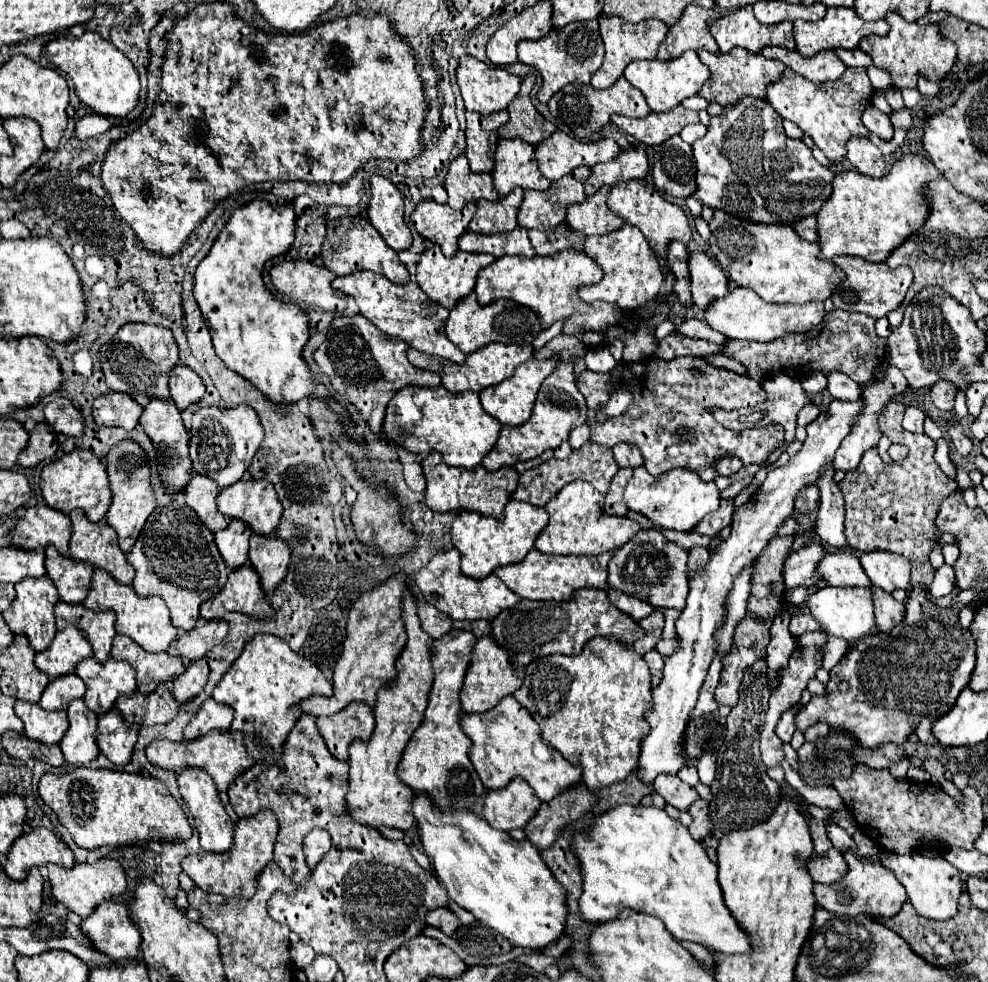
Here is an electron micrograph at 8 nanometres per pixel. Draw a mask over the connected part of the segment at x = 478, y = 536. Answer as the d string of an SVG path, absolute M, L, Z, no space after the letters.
M515 499L507 503L503 519L487 517L477 511L459 511L451 525L451 541L461 553L461 571L467 577L483 579L491 575L495 567L523 561L545 525L547 525L547 511L543 507L521 503Z

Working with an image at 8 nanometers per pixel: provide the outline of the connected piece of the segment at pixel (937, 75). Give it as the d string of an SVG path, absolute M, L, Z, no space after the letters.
M889 11L885 17L891 25L889 33L885 37L881 35L867 35L861 39L859 49L871 55L873 65L877 67L887 67L893 77L893 87L903 89L903 87L917 87L917 77L925 75L933 81L941 81L953 67L955 57L957 57L957 45L949 43L947 39L941 37L939 25L929 23L929 25L917 25L915 21L905 21L897 11Z

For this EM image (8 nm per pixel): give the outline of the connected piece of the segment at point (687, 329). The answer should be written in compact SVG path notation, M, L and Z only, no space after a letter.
M685 319L681 325L677 325L677 333L685 335L685 337L693 337L693 339L703 339L703 341L713 341L717 345L721 345L727 337L717 333L715 329L711 329L707 323L703 323L701 319Z

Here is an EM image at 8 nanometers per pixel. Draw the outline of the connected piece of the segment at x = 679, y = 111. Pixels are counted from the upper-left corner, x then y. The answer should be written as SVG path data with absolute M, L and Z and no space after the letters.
M683 105L673 107L667 113L649 113L643 119L631 119L631 117L621 117L613 115L611 119L619 129L627 131L635 139L639 139L645 145L659 145L667 141L669 137L677 135L685 125L697 123L699 117L695 111L685 109Z

